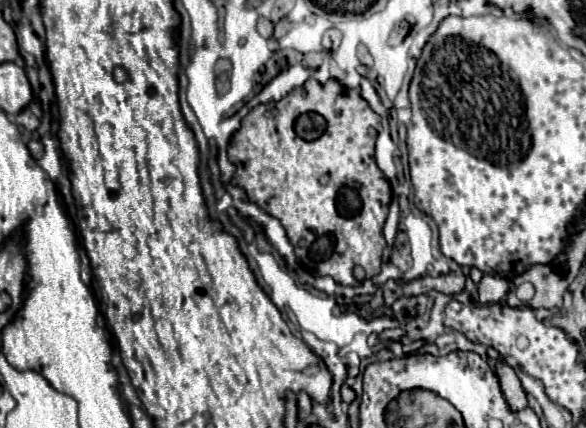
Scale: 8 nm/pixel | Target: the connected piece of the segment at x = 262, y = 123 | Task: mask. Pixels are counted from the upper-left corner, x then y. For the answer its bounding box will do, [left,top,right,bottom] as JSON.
[228,79,390,285]

